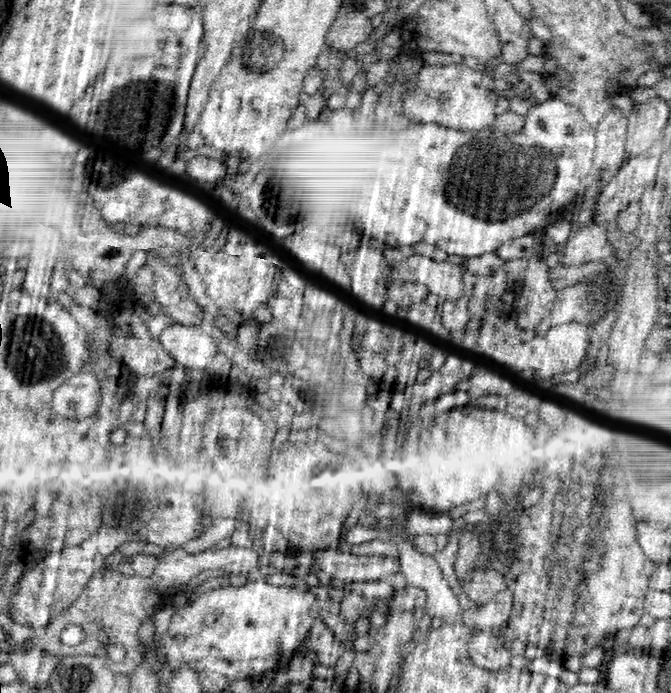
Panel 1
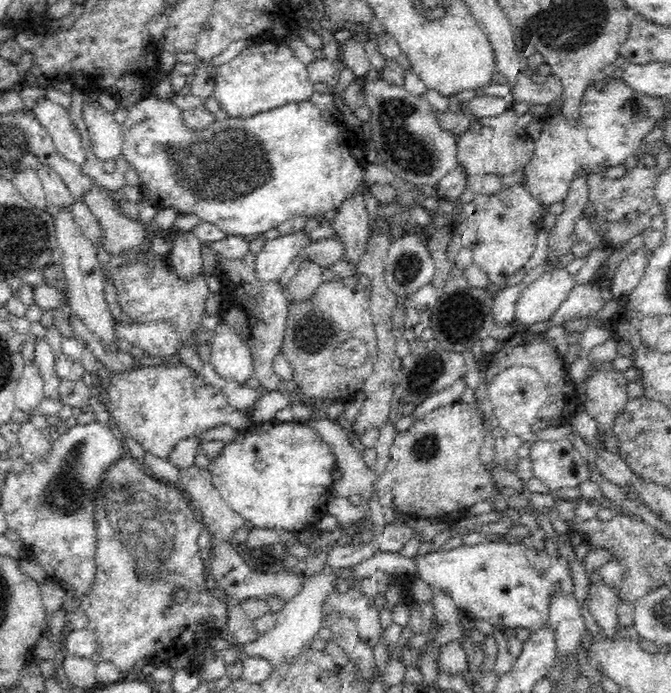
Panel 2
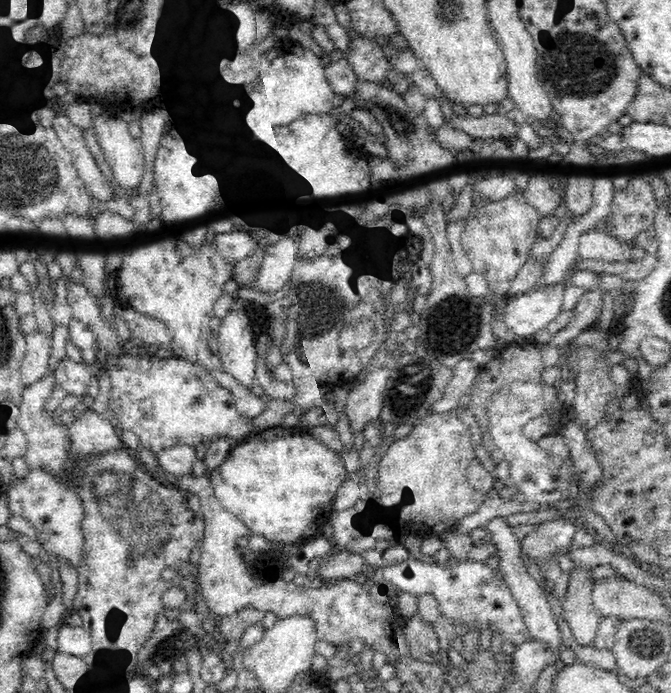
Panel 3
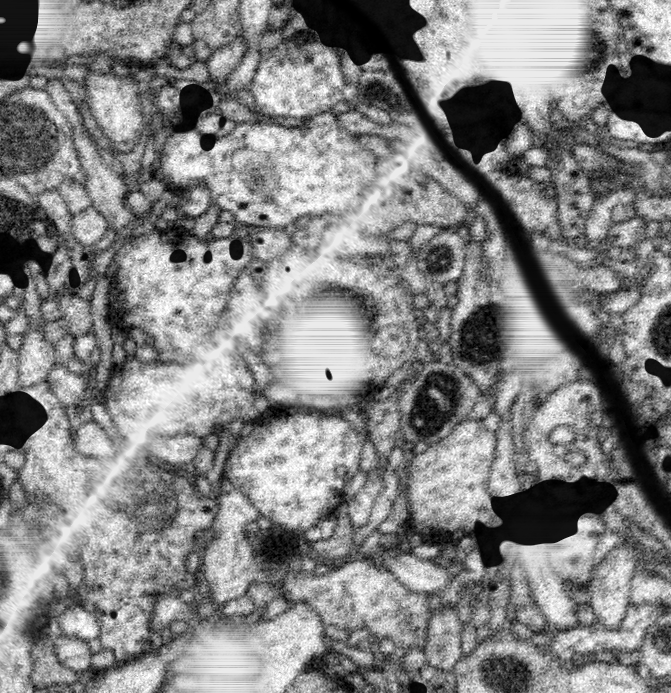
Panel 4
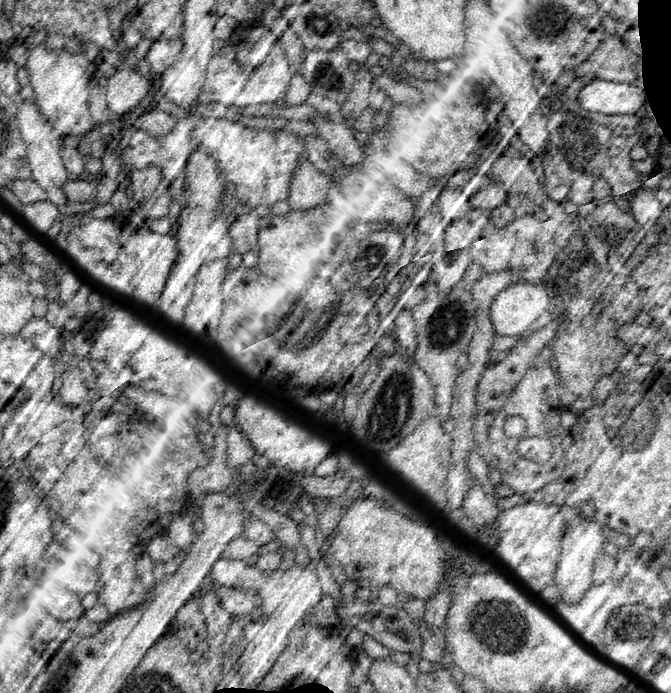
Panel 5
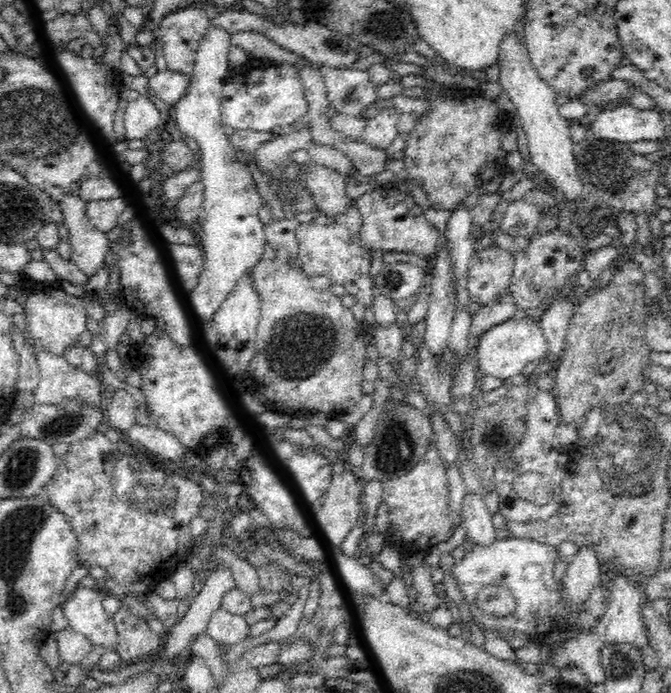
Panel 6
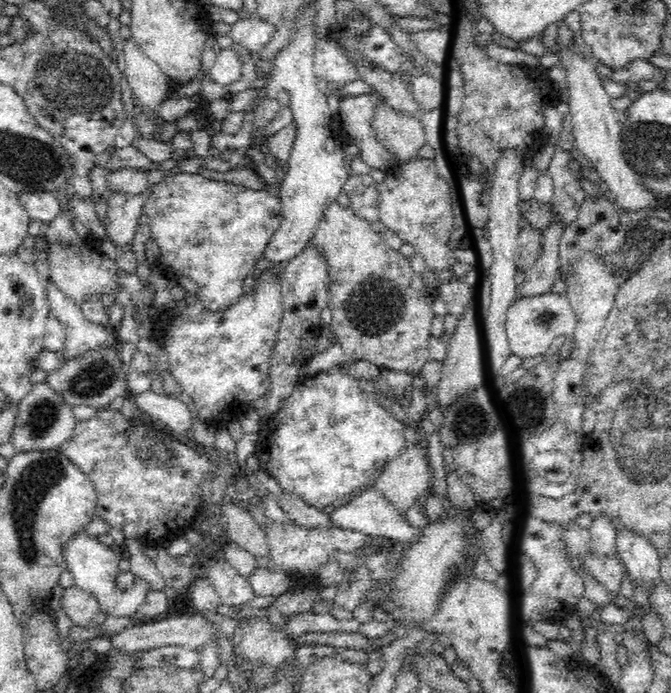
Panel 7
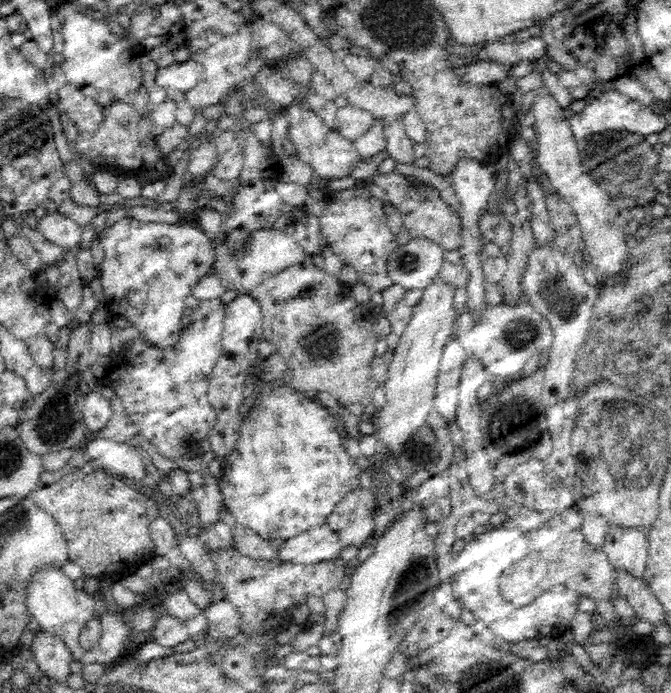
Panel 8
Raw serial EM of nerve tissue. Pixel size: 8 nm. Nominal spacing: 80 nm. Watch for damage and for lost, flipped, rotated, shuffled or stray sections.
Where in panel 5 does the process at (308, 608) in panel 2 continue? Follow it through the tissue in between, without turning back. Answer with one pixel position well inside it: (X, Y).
(287, 596)

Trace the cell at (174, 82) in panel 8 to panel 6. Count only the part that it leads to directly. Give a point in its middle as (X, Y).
(168, 86)

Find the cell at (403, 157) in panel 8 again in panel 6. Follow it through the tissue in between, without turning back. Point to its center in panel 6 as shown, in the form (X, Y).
(381, 132)

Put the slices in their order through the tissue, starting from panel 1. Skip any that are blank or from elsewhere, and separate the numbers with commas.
1, 2, 3, 4, 5, 6, 7, 8

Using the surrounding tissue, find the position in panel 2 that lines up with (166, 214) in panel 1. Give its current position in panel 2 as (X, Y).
(580, 165)

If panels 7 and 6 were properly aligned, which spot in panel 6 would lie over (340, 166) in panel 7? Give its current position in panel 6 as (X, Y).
(259, 209)

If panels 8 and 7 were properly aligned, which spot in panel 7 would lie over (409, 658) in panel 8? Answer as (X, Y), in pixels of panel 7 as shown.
(455, 630)

